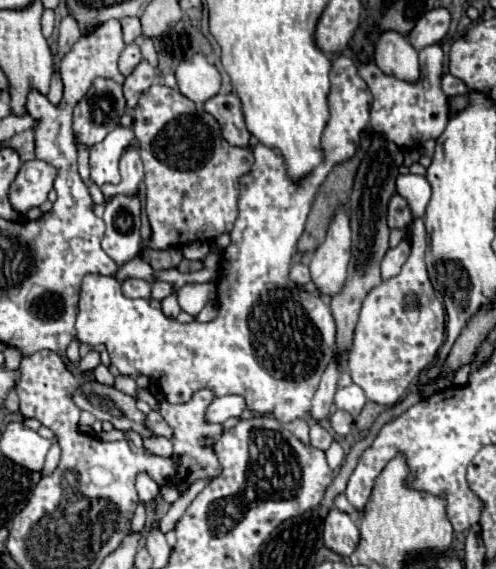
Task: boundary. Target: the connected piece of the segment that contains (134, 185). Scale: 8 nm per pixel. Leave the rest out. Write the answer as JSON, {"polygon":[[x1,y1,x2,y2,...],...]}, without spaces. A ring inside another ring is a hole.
{"polygon":[[135,140,133,146,121,158,121,182,117,186,113,186,113,192,125,194,125,196,135,196,139,192,139,184,143,180,143,174,145,174,143,162,139,156,137,140]]}

